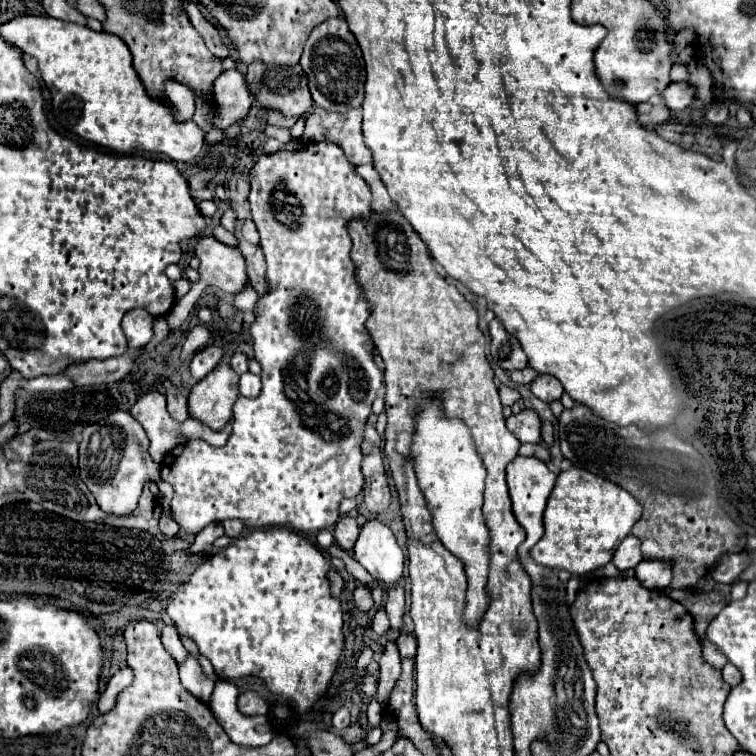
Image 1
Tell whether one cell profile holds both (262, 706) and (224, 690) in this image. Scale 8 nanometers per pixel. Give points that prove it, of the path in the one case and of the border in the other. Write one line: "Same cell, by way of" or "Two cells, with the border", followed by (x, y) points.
Two cells, with the border (241, 692), (237, 701), (237, 707), (241, 715), (251, 717), (268, 715)

